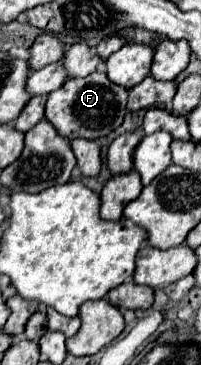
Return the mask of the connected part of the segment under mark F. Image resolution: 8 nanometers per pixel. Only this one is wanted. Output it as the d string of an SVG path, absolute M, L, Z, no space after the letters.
M94 72L86 78L68 78L62 88L54 90L46 104L46 120L52 122L64 138L104 138L118 128L126 114L128 90L112 84L104 72Z

